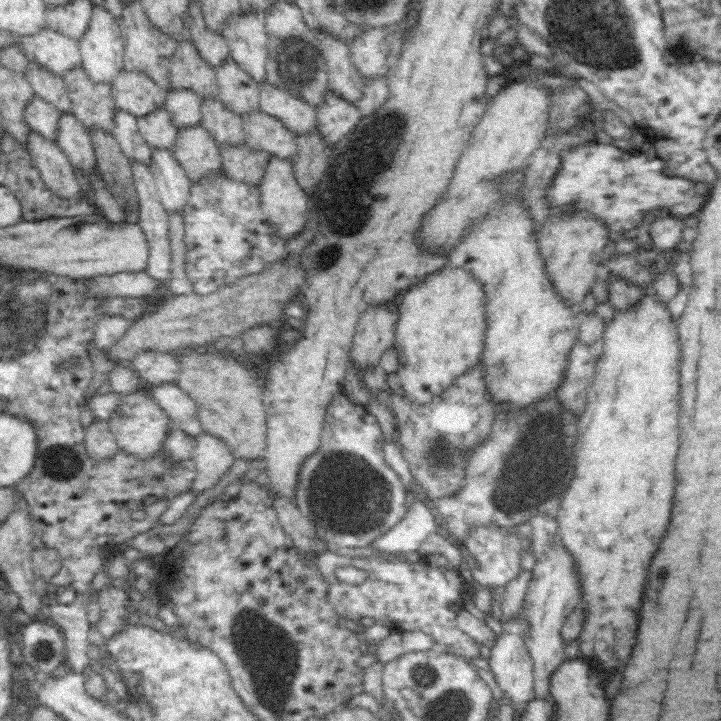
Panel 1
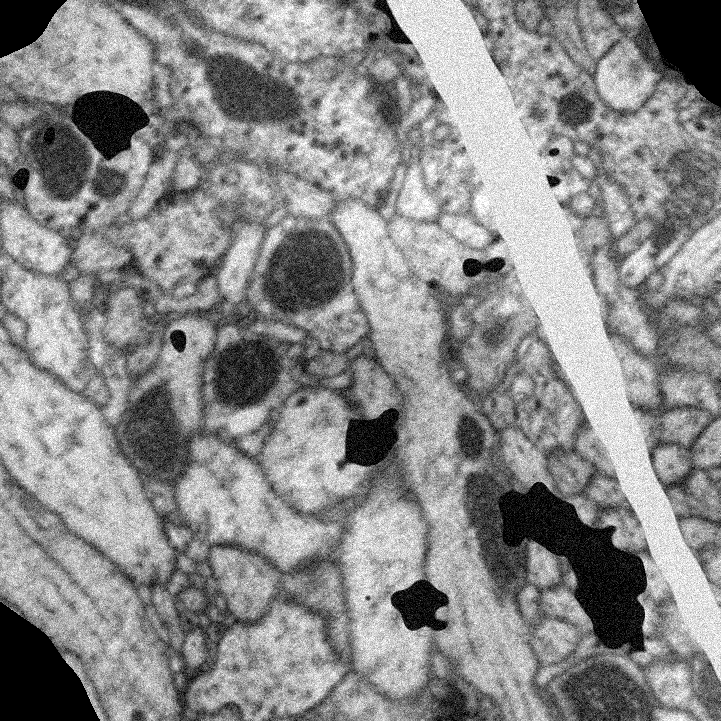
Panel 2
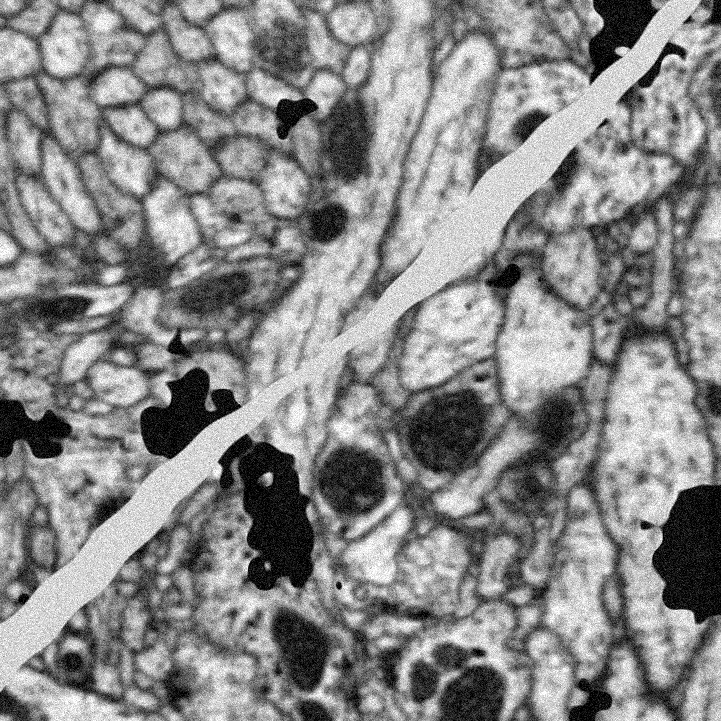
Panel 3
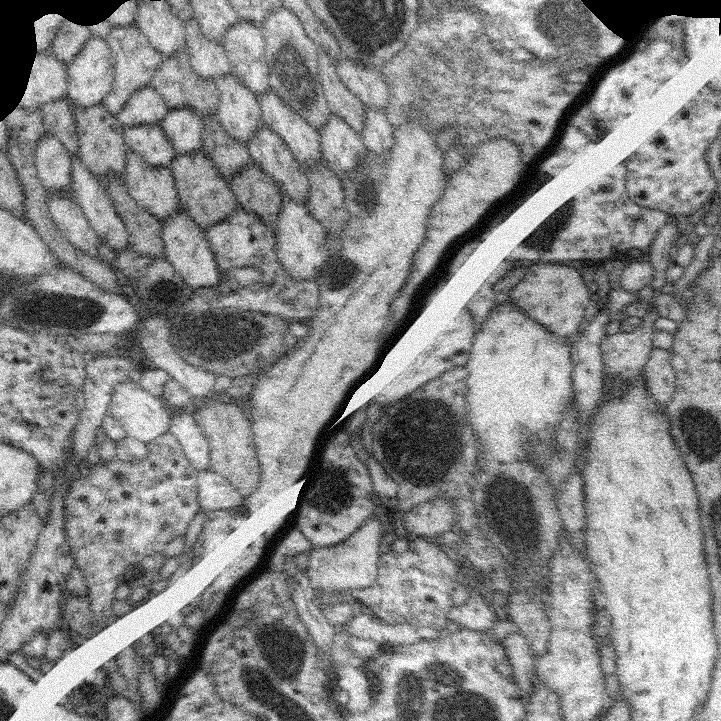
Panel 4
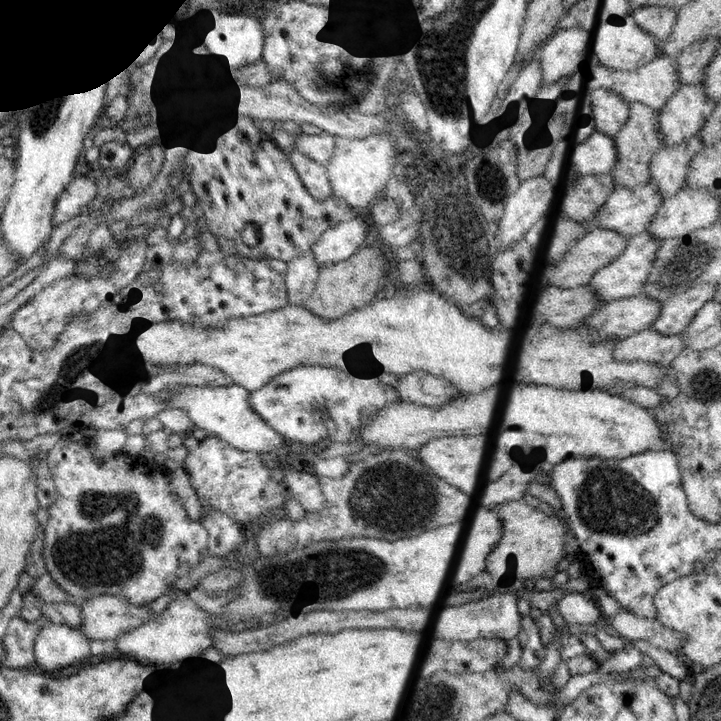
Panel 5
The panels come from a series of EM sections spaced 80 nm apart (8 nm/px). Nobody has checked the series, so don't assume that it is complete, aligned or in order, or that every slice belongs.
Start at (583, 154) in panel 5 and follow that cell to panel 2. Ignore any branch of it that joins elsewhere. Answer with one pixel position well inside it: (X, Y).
(670, 465)

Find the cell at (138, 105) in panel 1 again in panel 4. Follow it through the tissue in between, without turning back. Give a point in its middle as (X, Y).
(145, 106)

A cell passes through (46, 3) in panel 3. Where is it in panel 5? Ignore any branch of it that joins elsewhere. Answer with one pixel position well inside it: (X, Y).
(658, 22)

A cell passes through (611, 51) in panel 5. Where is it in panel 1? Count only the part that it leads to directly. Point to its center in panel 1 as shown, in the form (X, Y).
(102, 52)

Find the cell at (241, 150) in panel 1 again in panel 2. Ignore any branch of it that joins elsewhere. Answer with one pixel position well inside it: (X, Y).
(571, 473)

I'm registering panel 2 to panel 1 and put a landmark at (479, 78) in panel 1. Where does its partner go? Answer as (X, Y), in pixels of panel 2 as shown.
(466, 684)

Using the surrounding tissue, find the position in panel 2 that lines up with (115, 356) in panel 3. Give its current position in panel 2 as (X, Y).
(587, 206)

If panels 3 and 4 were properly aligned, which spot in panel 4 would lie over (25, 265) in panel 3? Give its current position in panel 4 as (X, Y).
(43, 259)

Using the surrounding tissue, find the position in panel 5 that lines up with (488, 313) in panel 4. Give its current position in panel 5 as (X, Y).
(506, 498)

